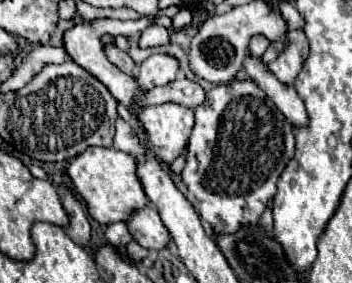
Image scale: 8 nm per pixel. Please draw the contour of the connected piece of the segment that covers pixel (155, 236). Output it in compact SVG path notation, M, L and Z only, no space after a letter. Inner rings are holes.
M146 206L134 212L134 216L128 220L128 226L134 240L146 250L162 250L170 242L170 234L154 206Z

